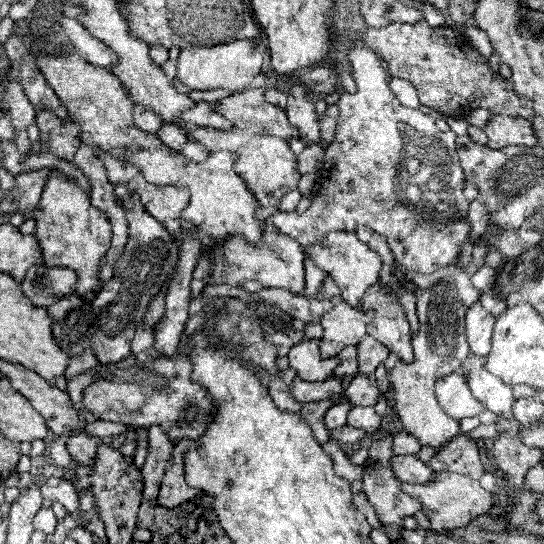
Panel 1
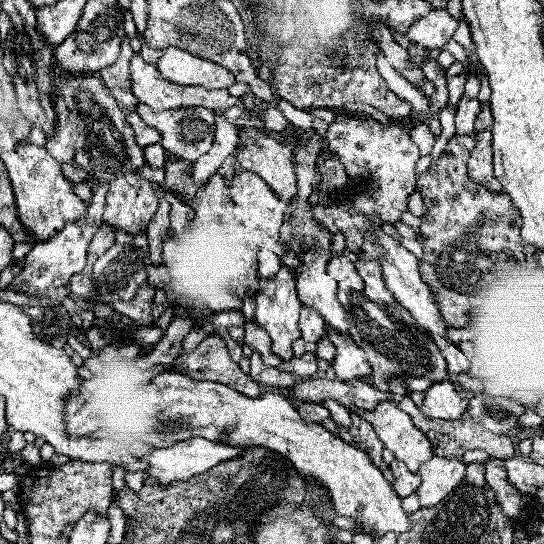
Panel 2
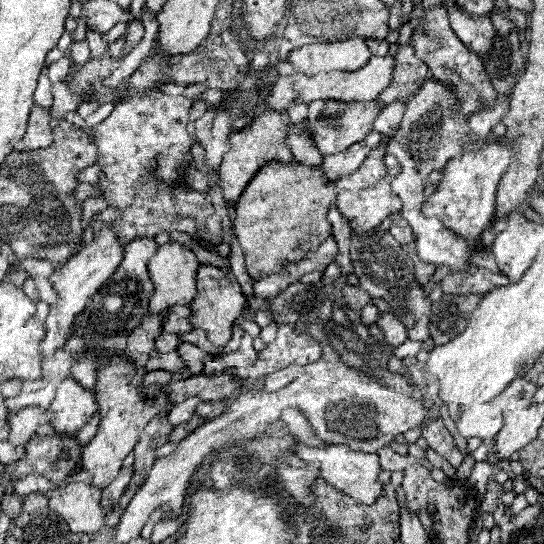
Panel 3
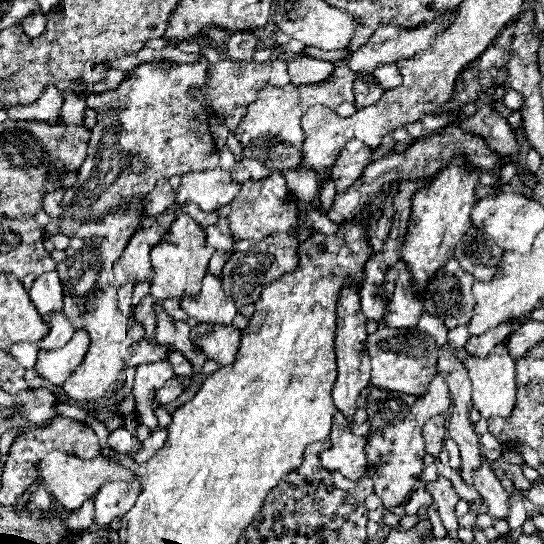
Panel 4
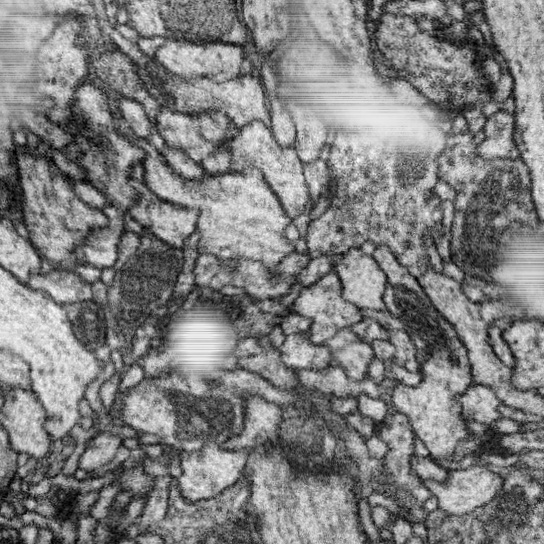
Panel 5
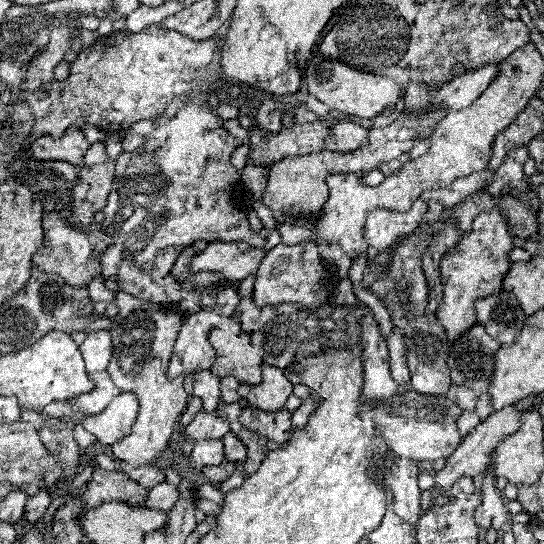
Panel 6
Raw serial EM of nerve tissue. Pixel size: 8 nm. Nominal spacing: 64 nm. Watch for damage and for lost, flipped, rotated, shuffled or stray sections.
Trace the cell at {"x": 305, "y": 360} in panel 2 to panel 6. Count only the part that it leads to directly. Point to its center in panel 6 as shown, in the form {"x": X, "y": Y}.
{"x": 207, "y": 427}

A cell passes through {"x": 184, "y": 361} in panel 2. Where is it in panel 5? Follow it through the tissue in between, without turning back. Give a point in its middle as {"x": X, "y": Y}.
{"x": 247, "y": 355}

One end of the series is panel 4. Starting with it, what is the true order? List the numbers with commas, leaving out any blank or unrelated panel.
4, 6, 1, 5, 3, 2

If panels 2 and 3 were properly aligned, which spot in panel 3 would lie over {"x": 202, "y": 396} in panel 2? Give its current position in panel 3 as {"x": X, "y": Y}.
{"x": 323, "y": 387}

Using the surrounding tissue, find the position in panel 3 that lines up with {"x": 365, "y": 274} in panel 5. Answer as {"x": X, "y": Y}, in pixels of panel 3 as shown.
{"x": 172, "y": 267}

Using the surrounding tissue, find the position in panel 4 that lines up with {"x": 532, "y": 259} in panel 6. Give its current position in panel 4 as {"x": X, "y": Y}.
{"x": 501, "y": 192}

